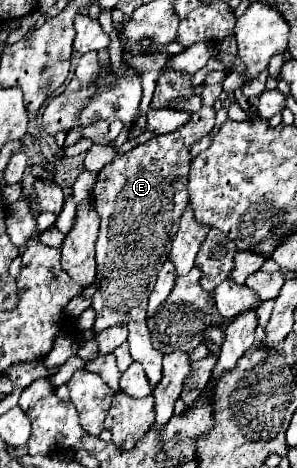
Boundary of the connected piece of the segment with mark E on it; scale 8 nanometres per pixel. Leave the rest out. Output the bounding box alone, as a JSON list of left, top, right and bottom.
[79,85,221,387]

